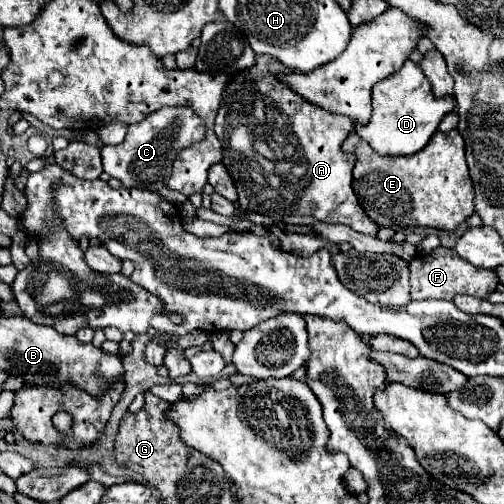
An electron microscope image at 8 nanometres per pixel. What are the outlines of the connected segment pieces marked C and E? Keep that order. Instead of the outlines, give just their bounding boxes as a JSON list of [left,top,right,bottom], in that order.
[[102,106,206,192],[342,130,474,230]]

